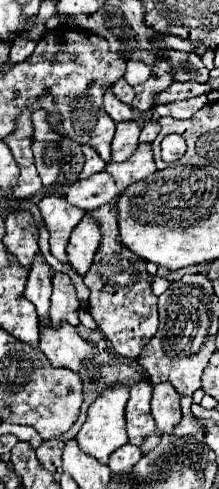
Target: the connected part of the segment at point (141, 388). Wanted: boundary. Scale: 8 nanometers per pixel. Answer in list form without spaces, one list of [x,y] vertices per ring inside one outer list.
[[[147,379],[139,381],[139,385],[131,385],[131,397],[127,401],[127,435],[133,445],[141,445],[141,441],[155,429],[149,409],[151,391],[153,385]]]

